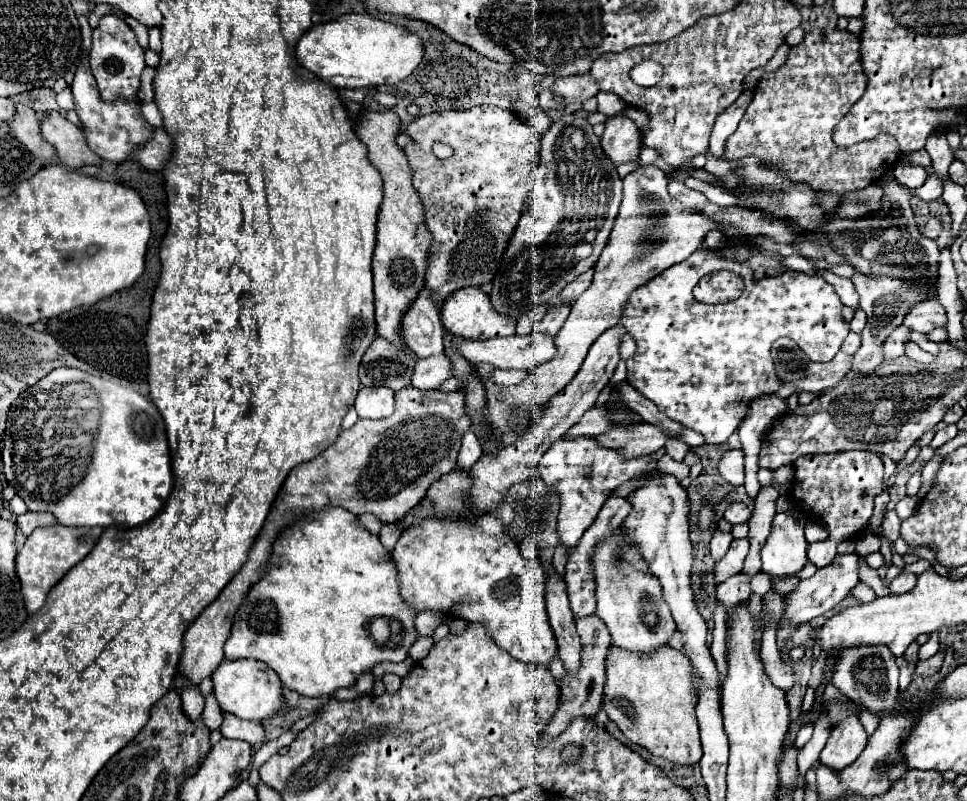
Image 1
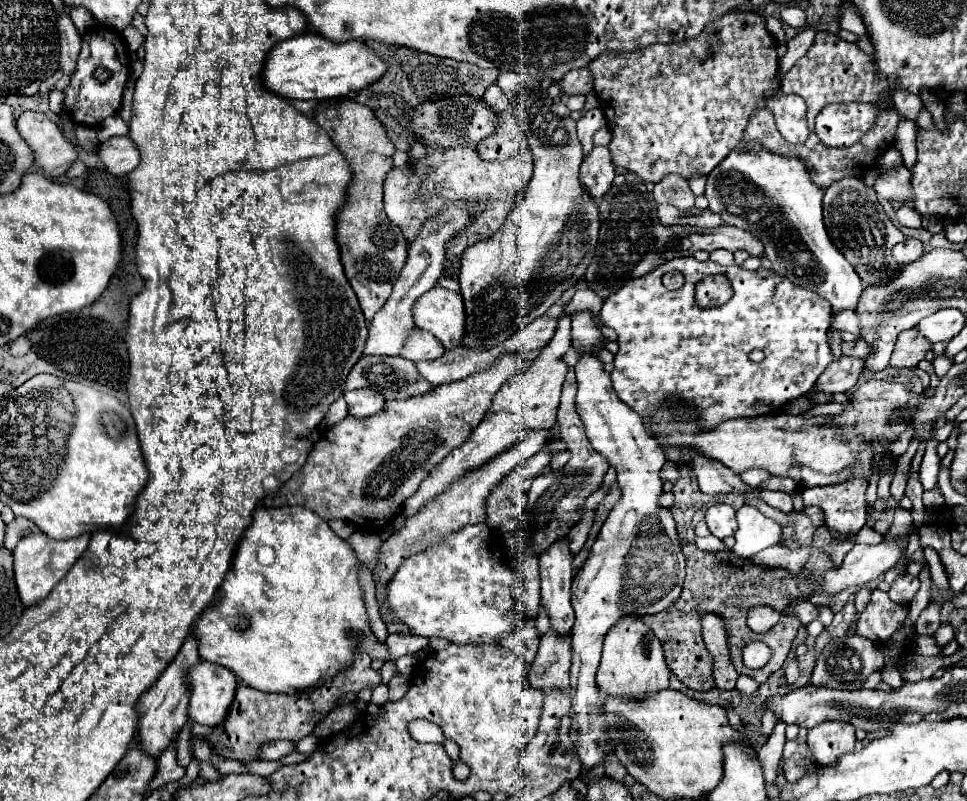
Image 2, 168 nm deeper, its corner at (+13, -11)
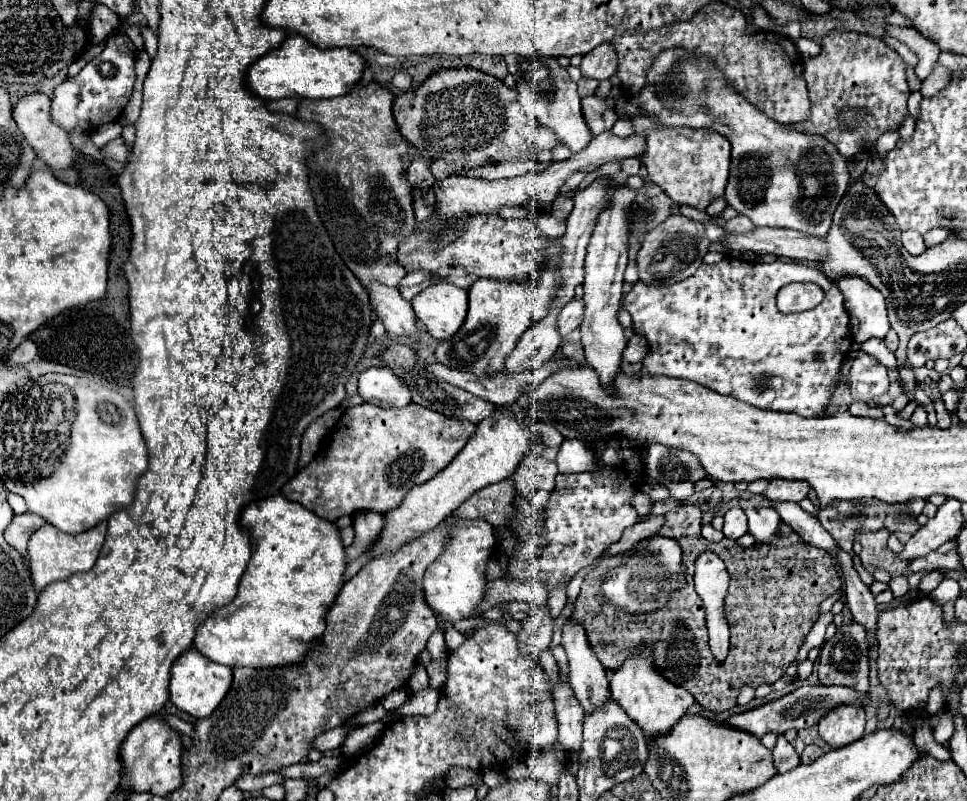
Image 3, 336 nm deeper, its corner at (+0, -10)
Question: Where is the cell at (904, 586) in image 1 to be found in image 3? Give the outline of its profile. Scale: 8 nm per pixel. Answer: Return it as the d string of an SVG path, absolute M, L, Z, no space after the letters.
M931 570L931 572L923 574L923 578L921 578L921 582L919 582L919 590L921 590L925 596L929 596L929 594L941 584L941 580L943 580L943 572L941 572L941 570Z

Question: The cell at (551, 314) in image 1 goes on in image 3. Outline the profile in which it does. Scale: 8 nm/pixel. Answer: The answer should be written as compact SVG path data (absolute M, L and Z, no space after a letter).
M569 300L565 308L561 308L561 316L557 316L557 332L561 332L561 338L567 338L583 320L583 302L581 300Z

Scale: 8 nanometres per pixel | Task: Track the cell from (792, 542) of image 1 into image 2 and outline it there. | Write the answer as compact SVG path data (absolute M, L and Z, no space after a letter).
M742 505L736 519L738 531L734 535L736 545L732 551L740 557L749 558L766 547L778 545L782 539L782 527L752 505Z

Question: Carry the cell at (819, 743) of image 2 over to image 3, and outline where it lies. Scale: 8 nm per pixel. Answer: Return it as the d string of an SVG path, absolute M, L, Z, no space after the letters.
M859 704L837 706L819 722L819 736L831 746L841 748L865 736L865 710Z

